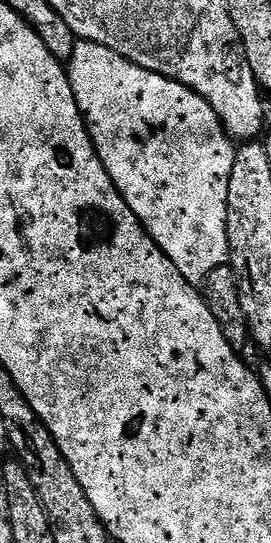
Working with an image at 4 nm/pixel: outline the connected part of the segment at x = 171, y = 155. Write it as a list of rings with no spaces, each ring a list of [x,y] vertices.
[[[78,41],[67,60],[67,70],[71,93],[75,93],[85,128],[115,189],[186,281],[204,284],[207,273],[226,266],[229,261],[227,189],[237,156],[234,140],[199,93],[127,61],[127,57],[107,49],[107,45]]]

